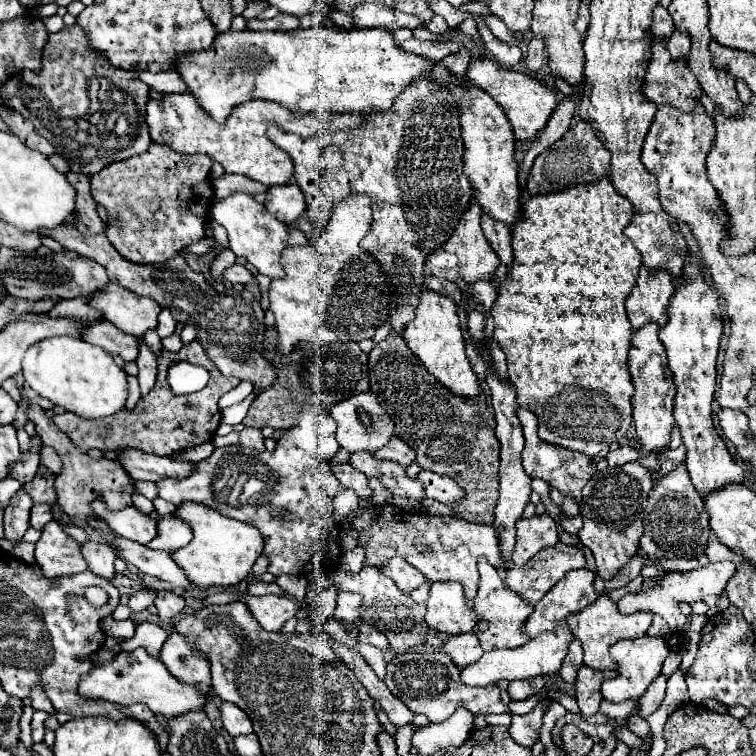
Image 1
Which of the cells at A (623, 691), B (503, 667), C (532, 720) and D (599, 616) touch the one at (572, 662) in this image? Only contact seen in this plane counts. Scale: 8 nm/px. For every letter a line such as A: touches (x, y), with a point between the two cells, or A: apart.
A: apart
B: touches (565, 655)
C: apart
D: touches (582, 650)

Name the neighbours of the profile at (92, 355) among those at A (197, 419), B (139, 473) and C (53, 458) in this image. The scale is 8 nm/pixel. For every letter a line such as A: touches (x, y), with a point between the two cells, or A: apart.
A: touches (93, 418)
B: apart
C: apart

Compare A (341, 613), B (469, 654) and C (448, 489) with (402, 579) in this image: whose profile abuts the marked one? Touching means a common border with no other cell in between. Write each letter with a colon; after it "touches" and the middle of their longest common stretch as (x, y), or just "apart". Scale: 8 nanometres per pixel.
A: apart
B: apart
C: apart

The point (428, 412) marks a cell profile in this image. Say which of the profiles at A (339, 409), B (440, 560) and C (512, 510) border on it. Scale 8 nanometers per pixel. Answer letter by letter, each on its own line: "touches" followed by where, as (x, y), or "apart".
A: touches (384, 410)
B: touches (476, 522)
C: touches (498, 466)

